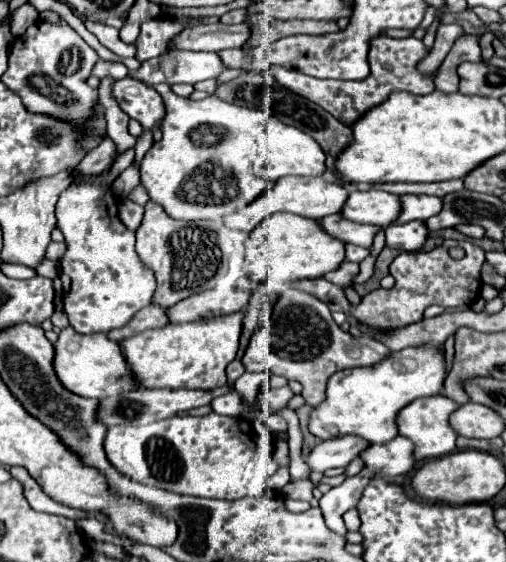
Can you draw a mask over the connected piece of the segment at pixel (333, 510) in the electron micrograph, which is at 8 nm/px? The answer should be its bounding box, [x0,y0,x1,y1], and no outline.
[320,470,366,534]

